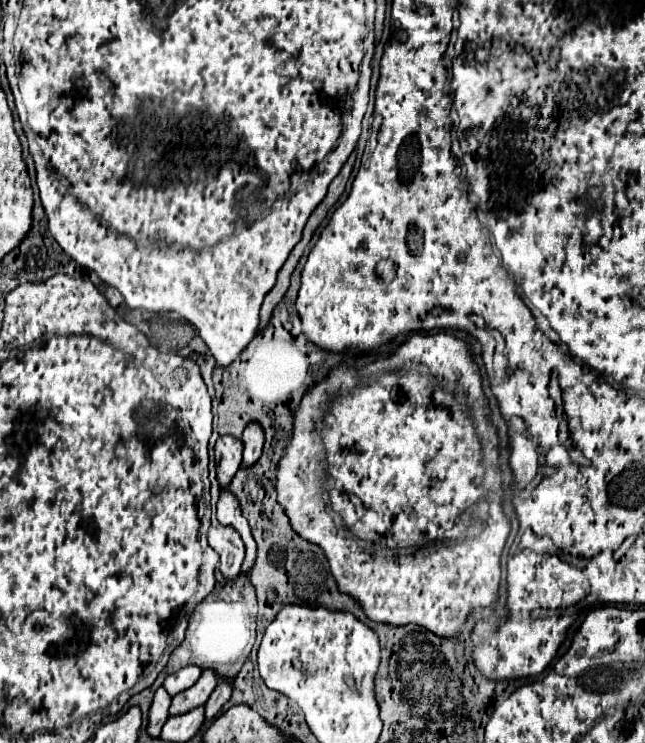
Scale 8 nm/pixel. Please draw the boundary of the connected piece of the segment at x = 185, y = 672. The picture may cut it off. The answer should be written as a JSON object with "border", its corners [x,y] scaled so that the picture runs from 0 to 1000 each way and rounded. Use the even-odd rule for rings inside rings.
{"border":[[[290,895],[290,898],[278,900],[274,906],[262,908],[262,911],[256,914],[253,925],[256,925],[256,927],[265,933],[265,935],[281,933],[284,927],[296,925],[296,922],[299,922],[299,919],[309,914],[309,906],[312,906],[312,898],[305,898],[305,895]]]}

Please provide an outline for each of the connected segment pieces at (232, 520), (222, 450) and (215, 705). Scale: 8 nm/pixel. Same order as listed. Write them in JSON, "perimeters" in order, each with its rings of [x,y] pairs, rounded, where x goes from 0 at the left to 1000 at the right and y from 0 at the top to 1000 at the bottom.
{"perimeters":[[[[346,655],[343,664],[340,664],[340,674],[336,674],[336,699],[343,707],[361,707],[377,731],[380,731],[380,739],[383,739],[383,747],[380,747],[380,755],[377,755],[377,771],[386,771],[389,766],[389,755],[395,752],[395,728],[392,728],[392,720],[389,720],[389,712],[386,712],[386,704],[383,699],[377,696],[377,688],[371,682],[371,672],[352,658]]],[[[346,585],[333,596],[333,618],[336,618],[336,645],[340,653],[355,653],[377,618],[377,594],[361,585]]],[[[346,911],[346,914],[340,917],[340,922],[330,927],[330,933],[327,933],[327,938],[321,941],[321,946],[318,946],[318,968],[321,968],[321,970],[327,970],[327,968],[333,968],[333,965],[340,962],[343,952],[346,952],[346,949],[355,943],[355,938],[358,938],[358,930],[361,930],[361,914]]]]}

